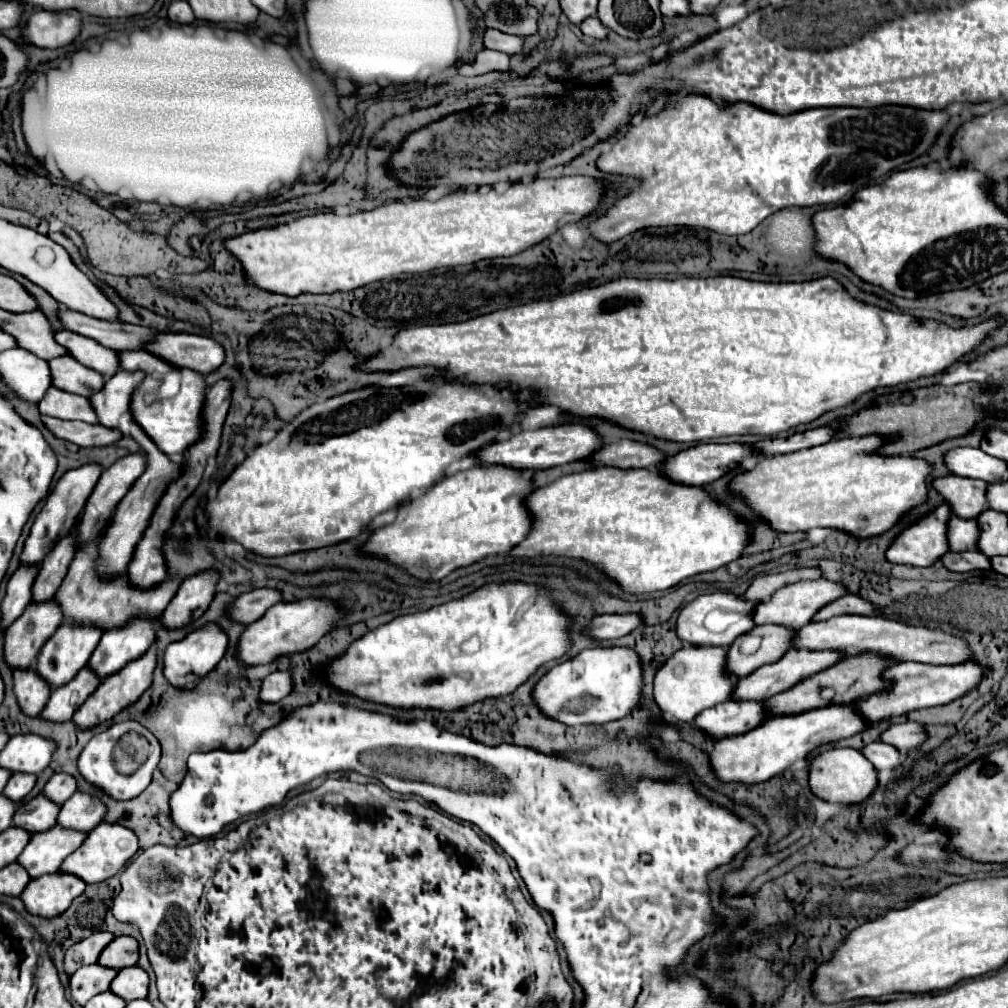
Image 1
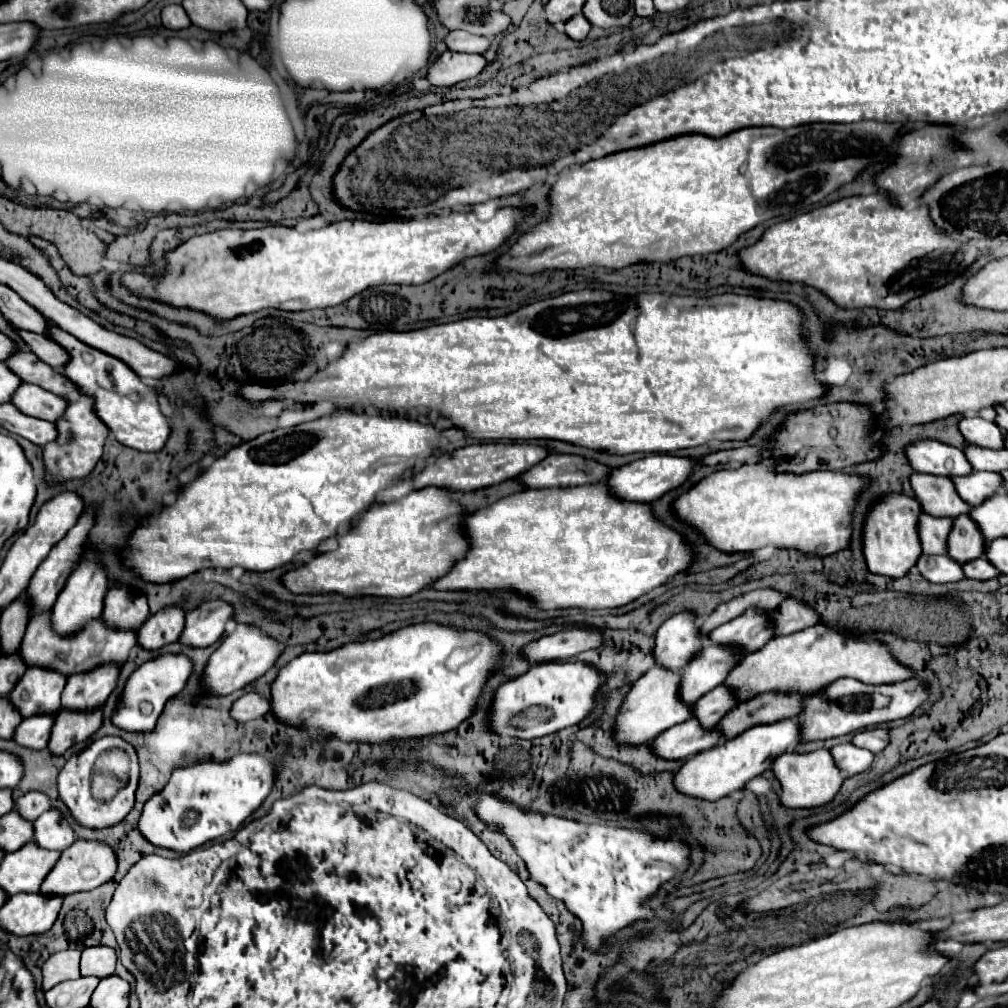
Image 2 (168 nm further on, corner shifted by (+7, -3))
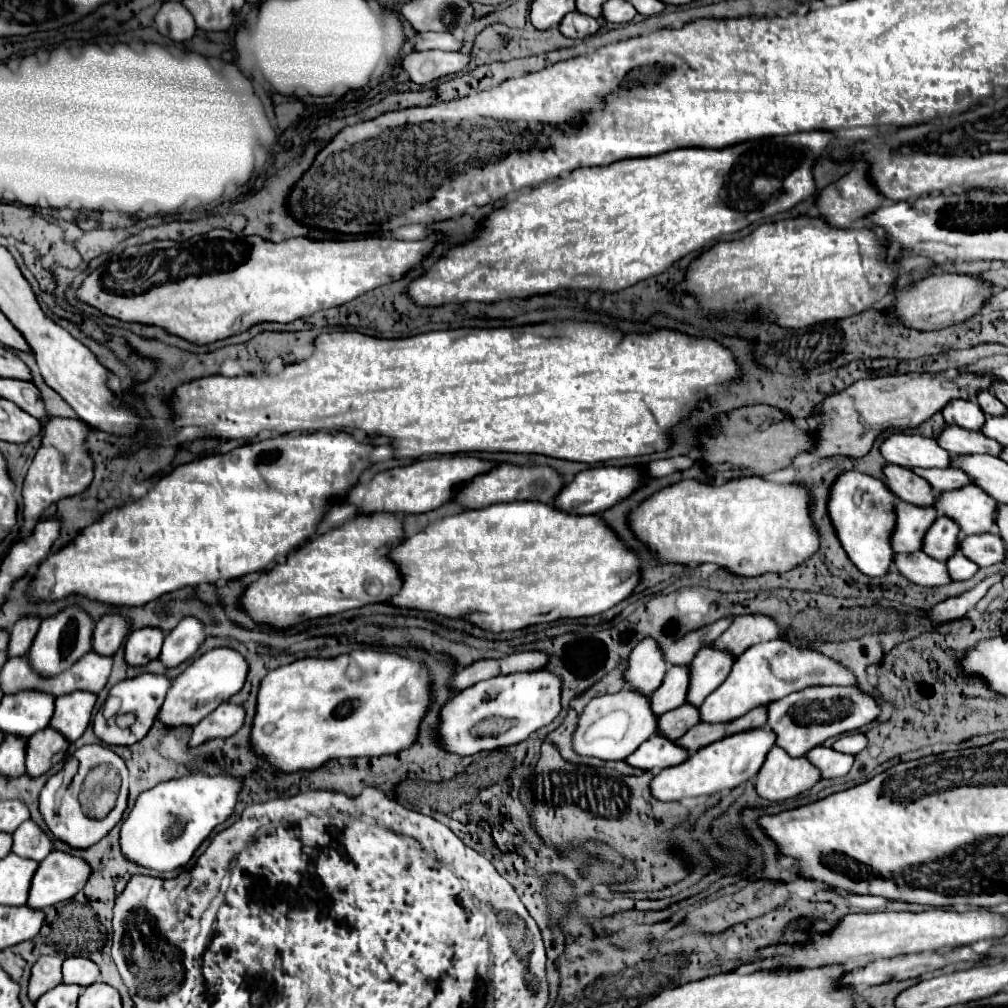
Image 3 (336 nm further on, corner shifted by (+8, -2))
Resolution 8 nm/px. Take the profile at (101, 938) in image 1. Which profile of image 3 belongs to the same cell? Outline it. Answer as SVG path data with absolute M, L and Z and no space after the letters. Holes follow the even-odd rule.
M47 955L39 957L37 963L31 967L27 997L35 1003L43 993L57 987L61 983L61 963L63 959L59 955Z

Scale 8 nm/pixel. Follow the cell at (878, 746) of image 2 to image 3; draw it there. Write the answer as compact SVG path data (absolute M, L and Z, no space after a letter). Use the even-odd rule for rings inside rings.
M855 731L855 733L847 733L847 735L839 737L831 747L835 751L839 751L839 753L857 755L859 751L863 751L867 747L867 739L865 739L865 735L861 731Z

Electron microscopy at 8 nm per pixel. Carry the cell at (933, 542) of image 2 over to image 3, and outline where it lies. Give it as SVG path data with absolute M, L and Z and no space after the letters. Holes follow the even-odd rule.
M895 501L895 527L891 531L891 547L897 553L921 549L921 537L937 517L933 507L919 507L905 501Z

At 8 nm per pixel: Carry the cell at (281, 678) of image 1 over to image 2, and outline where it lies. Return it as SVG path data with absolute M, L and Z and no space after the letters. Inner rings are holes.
M248 692L234 702L230 714L238 722L250 722L250 720L256 720L256 718L264 716L268 710L270 710L270 702L262 694Z

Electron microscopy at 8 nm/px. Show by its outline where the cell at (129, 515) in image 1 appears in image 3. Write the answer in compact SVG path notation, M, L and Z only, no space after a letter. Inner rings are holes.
M69 607L57 613L55 617L45 619L27 653L31 669L41 677L55 677L67 671L73 663L77 663L85 653L91 651L91 633L93 633L93 621L77 607Z

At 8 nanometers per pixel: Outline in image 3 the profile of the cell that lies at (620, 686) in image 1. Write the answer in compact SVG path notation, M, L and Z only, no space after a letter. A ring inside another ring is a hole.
M529 671L499 675L481 681L469 689L457 691L439 711L439 721L433 725L437 747L459 757L469 757L479 751L493 751L505 745L525 741L533 731L549 725L561 709L561 683L547 671Z

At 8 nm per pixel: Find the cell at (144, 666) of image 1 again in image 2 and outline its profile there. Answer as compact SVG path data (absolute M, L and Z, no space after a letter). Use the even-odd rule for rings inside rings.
M102 708L86 710L60 710L52 728L48 748L54 754L64 754L74 742L88 740L102 726Z

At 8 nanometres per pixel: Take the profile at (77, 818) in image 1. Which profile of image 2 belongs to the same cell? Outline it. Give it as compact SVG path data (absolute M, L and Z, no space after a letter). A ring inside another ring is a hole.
M50 810L34 820L34 842L42 848L66 850L74 840L74 830L60 810Z

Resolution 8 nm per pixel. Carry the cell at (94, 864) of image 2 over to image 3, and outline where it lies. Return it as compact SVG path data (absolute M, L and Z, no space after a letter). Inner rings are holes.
M51 851L37 867L31 887L27 907L45 909L59 901L71 899L89 879L89 867L85 867L81 857L71 853Z

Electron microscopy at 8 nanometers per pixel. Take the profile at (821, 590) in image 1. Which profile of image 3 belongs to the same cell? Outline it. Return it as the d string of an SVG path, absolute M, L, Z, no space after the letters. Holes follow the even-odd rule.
M713 647L701 649L689 665L689 687L685 703L699 707L705 697L725 681L733 661L735 659L731 655L725 655L723 651L713 651Z

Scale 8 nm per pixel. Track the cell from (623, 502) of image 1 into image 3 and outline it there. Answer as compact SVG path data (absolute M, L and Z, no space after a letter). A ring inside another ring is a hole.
M523 501L523 503L497 503L485 509L477 511L463 511L445 519L439 519L431 525L427 525L423 531L419 531L413 537L407 537L401 545L393 547L389 551L389 559L397 563L399 573L401 573L401 589L397 595L393 595L387 603L399 609L415 609L415 611L431 611L449 619L465 619L467 623L491 631L491 633L501 633L501 631L517 631L529 625L539 625L539 623L551 623L557 619L577 619L577 617L591 617L599 615L619 601L627 599L635 585L639 583L639 559L637 555L617 539L617 535L603 523L599 515L565 515L565 511L557 511L553 505L545 503L535 503L535 501Z

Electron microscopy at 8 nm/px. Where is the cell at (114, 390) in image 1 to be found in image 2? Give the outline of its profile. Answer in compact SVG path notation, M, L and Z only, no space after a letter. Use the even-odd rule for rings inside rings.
M82 394L74 404L70 402L62 420L56 422L58 426L58 440L44 446L44 464L48 470L50 482L66 482L70 478L84 478L94 469L103 454L104 440L108 436L108 428L102 420L98 420L94 412L94 400Z

